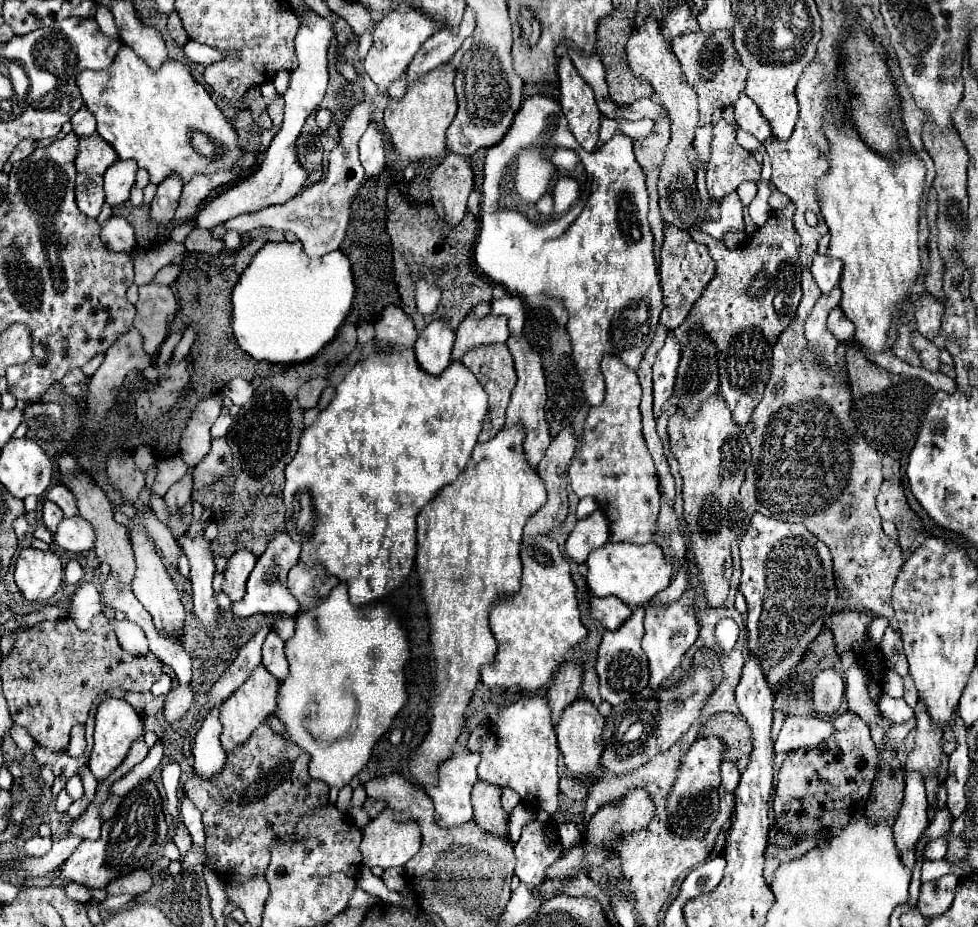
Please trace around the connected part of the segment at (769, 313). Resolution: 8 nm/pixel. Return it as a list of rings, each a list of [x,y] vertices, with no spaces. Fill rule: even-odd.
[[[711,123],[699,127],[697,133],[695,133],[695,141],[693,141],[693,145],[697,147],[702,162],[699,171],[696,172],[696,187],[701,199],[701,210],[689,233],[695,241],[705,243],[709,247],[711,257],[715,259],[715,265],[717,265],[717,275],[707,285],[707,289],[703,291],[699,301],[693,305],[693,309],[691,309],[689,317],[685,319],[685,323],[679,325],[677,329],[673,329],[671,335],[679,343],[681,349],[685,349],[685,345],[687,345],[691,327],[695,327],[695,331],[703,329],[703,333],[711,339],[711,343],[715,345],[717,363],[719,363],[719,377],[721,377],[719,379],[719,393],[727,401],[727,405],[729,405],[735,421],[739,423],[739,427],[743,427],[745,423],[749,423],[755,405],[761,401],[765,383],[769,379],[773,345],[775,345],[777,337],[781,335],[781,331],[793,319],[795,309],[797,309],[797,305],[801,301],[801,295],[803,295],[801,293],[801,261],[799,261],[799,245],[801,245],[801,241],[799,241],[799,235],[793,229],[793,221],[791,221],[791,217],[793,217],[793,203],[791,201],[787,203],[787,207],[783,207],[779,211],[773,211],[771,217],[767,219],[767,223],[763,227],[759,227],[755,231],[755,235],[747,237],[747,241],[743,241],[741,247],[731,249],[731,251],[725,249],[725,245],[721,241],[715,241],[711,235],[707,235],[707,233],[703,233],[699,229],[699,223],[704,220],[709,205],[709,195],[706,189],[706,167],[707,161],[709,161],[709,145],[711,145],[711,137],[713,137],[711,131],[713,131]]]

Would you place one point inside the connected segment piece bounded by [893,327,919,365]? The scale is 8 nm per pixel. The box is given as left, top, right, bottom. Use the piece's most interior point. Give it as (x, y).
(903, 350)

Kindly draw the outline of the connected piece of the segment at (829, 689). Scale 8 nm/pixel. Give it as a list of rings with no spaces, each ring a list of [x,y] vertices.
[[[832,669],[821,671],[813,681],[815,709],[823,715],[833,715],[842,704],[845,687],[839,673]]]

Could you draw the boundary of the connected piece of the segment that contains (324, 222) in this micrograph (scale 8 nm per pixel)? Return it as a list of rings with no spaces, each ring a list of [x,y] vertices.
[[[361,103],[359,107],[353,107],[349,119],[345,121],[345,125],[341,129],[341,141],[329,155],[329,169],[327,169],[325,179],[307,187],[299,197],[291,199],[285,205],[275,205],[275,207],[267,207],[267,209],[261,209],[257,213],[251,213],[251,215],[233,217],[231,221],[225,223],[225,227],[239,229],[239,233],[259,229],[259,227],[269,227],[269,229],[275,229],[281,233],[285,233],[285,231],[293,233],[293,225],[297,225],[295,235],[303,243],[303,249],[307,251],[309,257],[323,257],[323,255],[339,249],[339,245],[345,237],[347,223],[349,223],[351,199],[353,199],[355,191],[359,189],[359,183],[365,177],[365,171],[361,167],[361,161],[359,161],[359,153],[357,153],[357,143],[363,135],[363,129],[371,121],[373,109],[375,107],[369,103]]]

